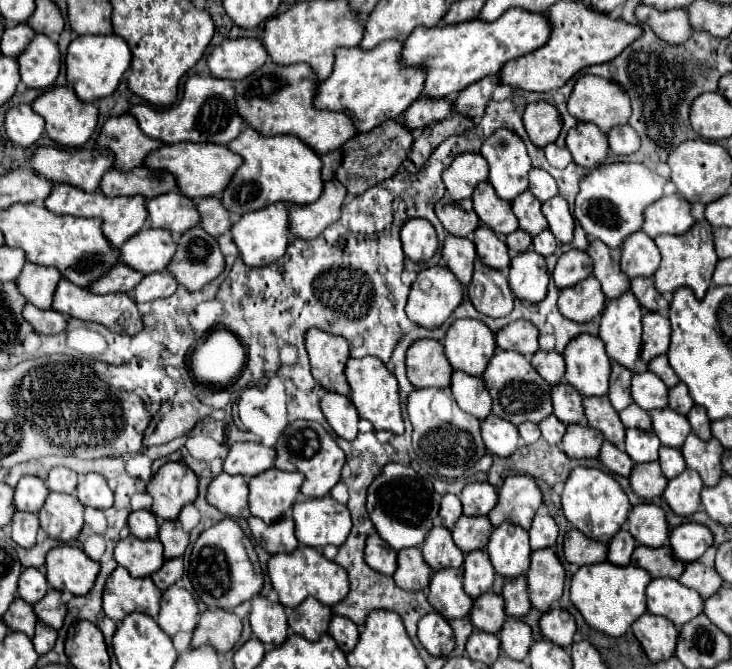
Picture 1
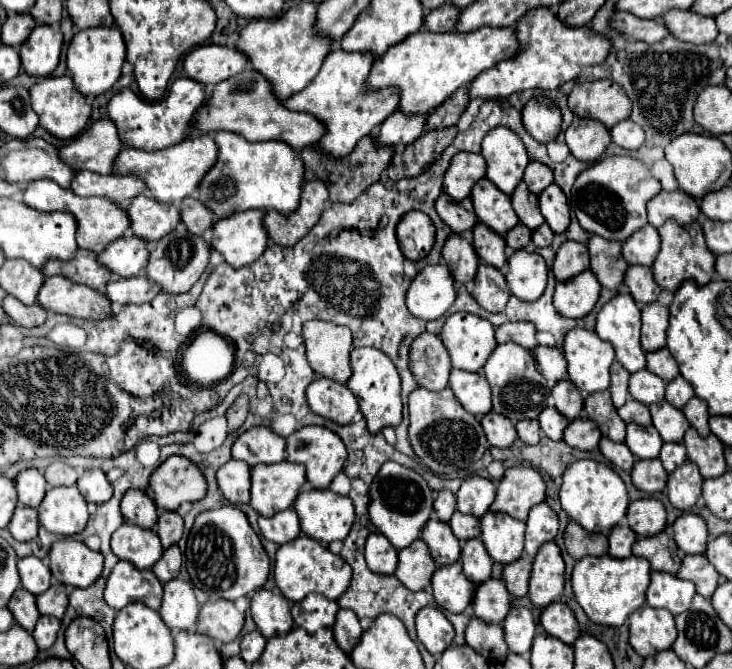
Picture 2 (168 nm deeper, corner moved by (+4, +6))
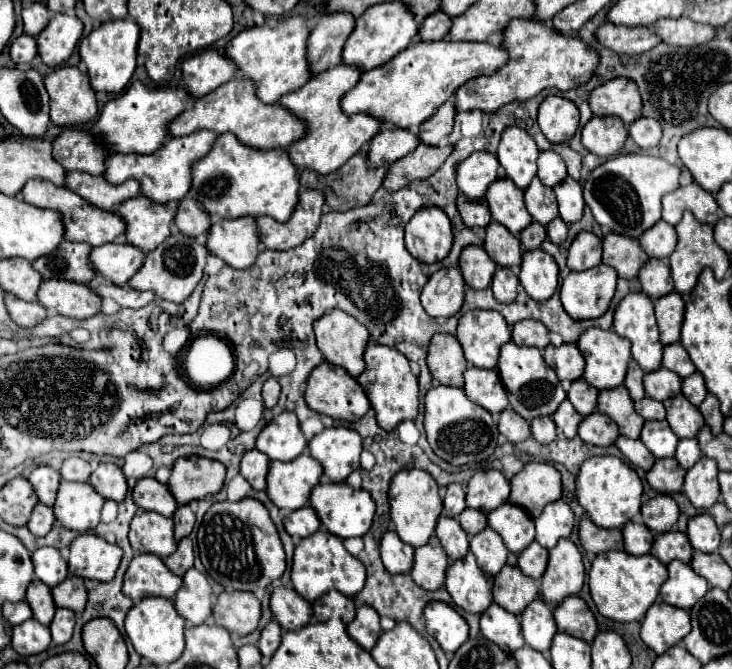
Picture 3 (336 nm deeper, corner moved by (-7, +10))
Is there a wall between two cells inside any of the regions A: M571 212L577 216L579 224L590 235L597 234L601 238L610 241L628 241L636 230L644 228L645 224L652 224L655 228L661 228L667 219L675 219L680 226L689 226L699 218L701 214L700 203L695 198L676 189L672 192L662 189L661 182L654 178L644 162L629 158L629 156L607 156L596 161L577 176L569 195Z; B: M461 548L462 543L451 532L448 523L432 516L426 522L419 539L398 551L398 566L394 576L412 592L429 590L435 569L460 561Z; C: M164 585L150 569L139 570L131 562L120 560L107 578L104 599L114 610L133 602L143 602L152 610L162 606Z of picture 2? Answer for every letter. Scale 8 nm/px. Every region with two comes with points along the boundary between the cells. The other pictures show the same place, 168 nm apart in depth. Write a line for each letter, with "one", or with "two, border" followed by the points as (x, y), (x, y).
A: two, border (661, 188), (645, 205), (648, 222)
B: two, border (420, 536), (428, 547), (433, 561), (438, 566)
C: one

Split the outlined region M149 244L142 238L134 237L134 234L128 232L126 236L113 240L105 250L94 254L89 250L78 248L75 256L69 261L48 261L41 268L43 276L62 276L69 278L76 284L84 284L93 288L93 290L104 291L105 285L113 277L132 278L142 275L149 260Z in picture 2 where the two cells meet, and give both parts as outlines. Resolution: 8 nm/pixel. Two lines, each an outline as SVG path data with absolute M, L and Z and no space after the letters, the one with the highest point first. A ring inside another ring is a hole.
M128 232L113 240L96 258L113 277L132 278L142 275L149 260L149 244Z
M78 248L75 256L73 256L73 258L69 261L46 262L41 268L41 273L46 277L62 276L69 278L71 282L75 282L76 284L84 284L85 286L89 286L89 288L93 288L93 290L102 292L104 291L107 282L109 282L109 279L113 278L111 272L109 272L107 268L104 268L102 263L97 260L96 254L82 248Z

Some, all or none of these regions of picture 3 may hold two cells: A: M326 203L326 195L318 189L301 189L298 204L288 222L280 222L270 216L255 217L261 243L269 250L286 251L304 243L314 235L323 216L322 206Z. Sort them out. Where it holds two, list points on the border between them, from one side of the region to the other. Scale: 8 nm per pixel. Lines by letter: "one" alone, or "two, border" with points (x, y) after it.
A: one

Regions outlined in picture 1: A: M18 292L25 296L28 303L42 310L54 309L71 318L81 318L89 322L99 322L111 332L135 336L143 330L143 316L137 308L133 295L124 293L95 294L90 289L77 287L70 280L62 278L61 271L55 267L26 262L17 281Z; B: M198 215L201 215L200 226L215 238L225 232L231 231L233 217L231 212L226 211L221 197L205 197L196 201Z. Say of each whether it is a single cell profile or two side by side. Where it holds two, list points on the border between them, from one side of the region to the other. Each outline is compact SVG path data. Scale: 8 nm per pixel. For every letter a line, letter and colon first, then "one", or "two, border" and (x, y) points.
A: two, border (62, 279), (56, 284), (54, 289), (51, 302), (52, 308)
B: one

